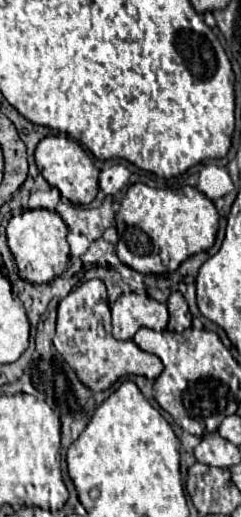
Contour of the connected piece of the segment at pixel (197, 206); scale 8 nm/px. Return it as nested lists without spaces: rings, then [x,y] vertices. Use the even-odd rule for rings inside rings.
[[[144,183],[128,187],[120,203],[120,211],[116,213],[116,229],[120,235],[116,253],[124,265],[136,269],[138,273],[162,275],[176,271],[182,261],[214,245],[218,211],[196,187],[153,188]]]

